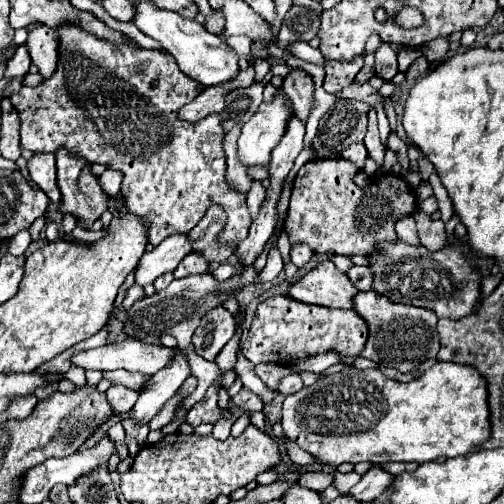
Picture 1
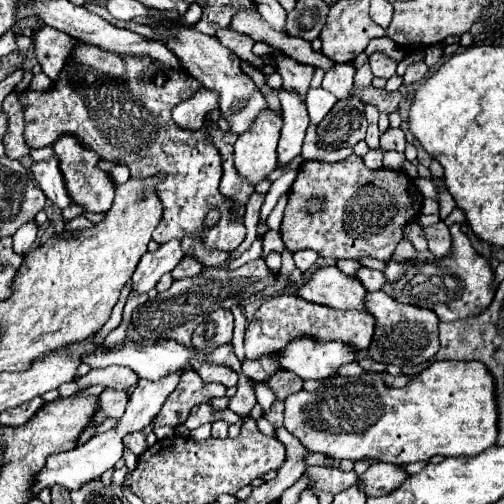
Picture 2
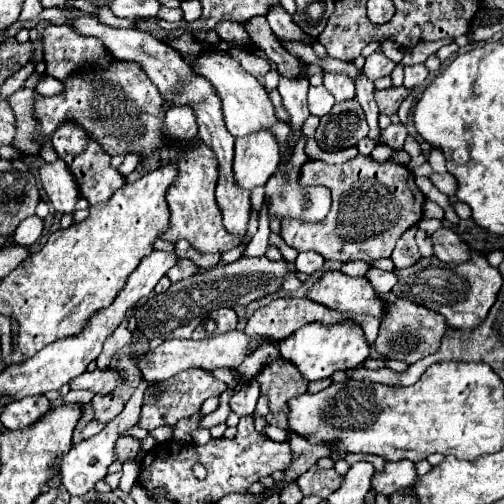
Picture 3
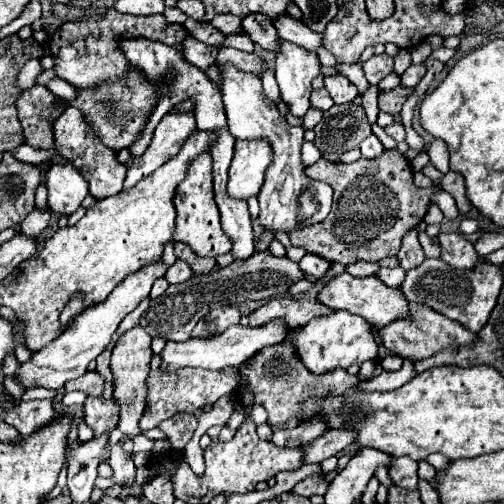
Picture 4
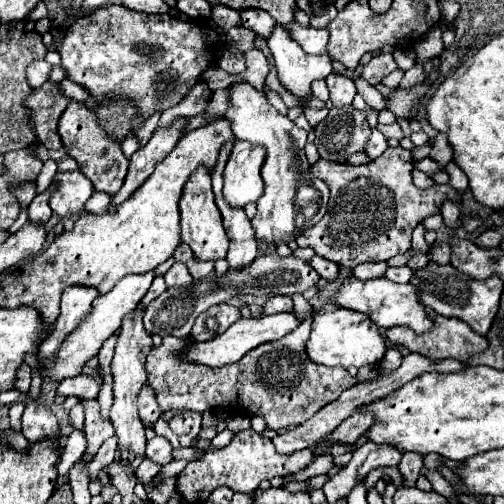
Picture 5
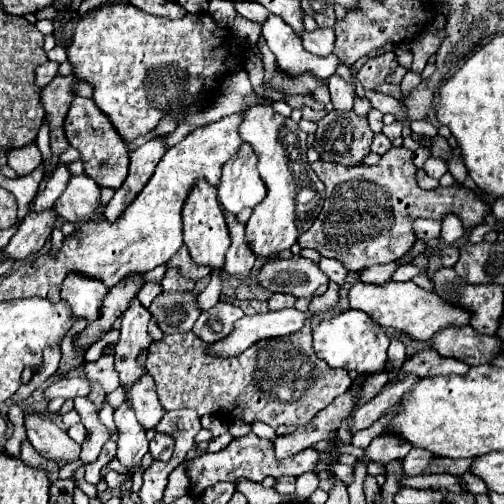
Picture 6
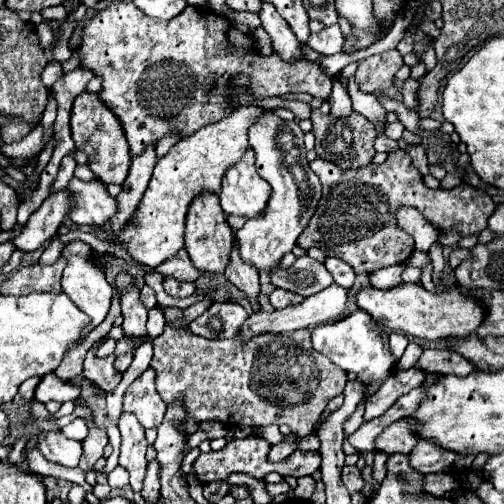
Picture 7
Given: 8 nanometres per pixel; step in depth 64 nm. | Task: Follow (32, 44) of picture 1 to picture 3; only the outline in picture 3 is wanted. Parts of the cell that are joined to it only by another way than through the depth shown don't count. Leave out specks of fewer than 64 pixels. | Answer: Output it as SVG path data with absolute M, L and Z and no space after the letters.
M70 24L54 26L44 30L44 62L46 72L52 78L68 80L76 68L88 68L88 64L108 64L114 60L108 48L94 36L80 36Z

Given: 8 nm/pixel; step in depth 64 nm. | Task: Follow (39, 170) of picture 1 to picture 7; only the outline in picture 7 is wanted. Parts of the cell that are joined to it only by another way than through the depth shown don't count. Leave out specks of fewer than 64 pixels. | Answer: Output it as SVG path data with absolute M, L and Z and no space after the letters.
M72 178L67 187L76 196L76 208L68 214L74 224L100 228L110 220L112 212L116 212L116 198L108 194L102 182L82 182Z

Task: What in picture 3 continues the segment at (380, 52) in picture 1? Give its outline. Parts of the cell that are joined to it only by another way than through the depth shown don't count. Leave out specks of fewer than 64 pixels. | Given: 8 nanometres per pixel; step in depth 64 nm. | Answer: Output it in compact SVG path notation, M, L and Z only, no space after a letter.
M374 52L372 56L366 58L366 64L364 64L364 74L370 82L376 82L378 78L382 76L390 76L390 72L394 70L394 62L390 58L384 56L384 52Z

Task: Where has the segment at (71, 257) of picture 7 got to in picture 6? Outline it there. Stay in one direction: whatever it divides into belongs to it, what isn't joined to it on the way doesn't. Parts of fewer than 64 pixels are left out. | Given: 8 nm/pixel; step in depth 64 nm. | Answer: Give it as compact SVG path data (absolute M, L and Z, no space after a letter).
M68 272L62 284L62 298L70 304L74 316L86 318L88 322L98 320L108 292L106 284L100 284L100 280L92 280L90 276L80 276L78 272Z

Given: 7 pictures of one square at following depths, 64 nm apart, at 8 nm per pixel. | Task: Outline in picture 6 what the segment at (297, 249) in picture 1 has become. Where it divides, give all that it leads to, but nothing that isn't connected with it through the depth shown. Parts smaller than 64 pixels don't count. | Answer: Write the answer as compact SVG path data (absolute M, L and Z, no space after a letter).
M322 258L320 262L318 262L318 266L320 266L320 270L332 280L332 282L336 282L336 284L344 284L346 282L346 276L348 276L348 270L344 268L344 264L340 264L338 260L332 260L332 258Z

